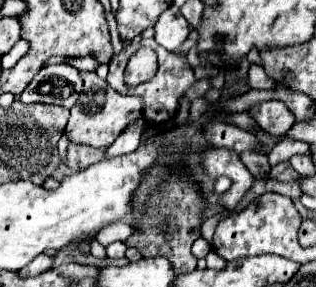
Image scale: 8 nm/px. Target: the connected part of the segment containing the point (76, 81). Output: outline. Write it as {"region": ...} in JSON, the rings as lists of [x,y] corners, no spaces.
{"region":[[[69,63],[45,65],[21,93],[23,103],[53,103],[71,109],[83,93],[81,71]]]}

